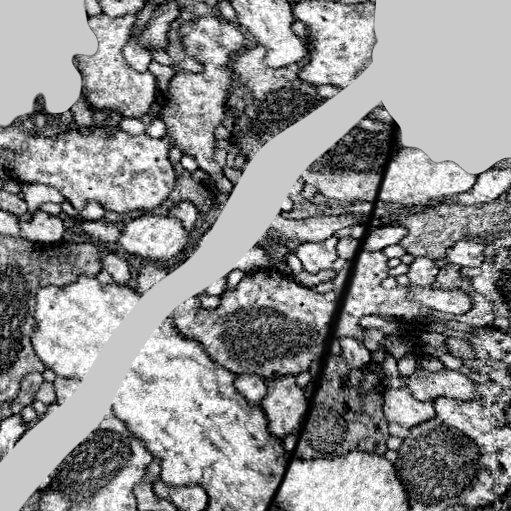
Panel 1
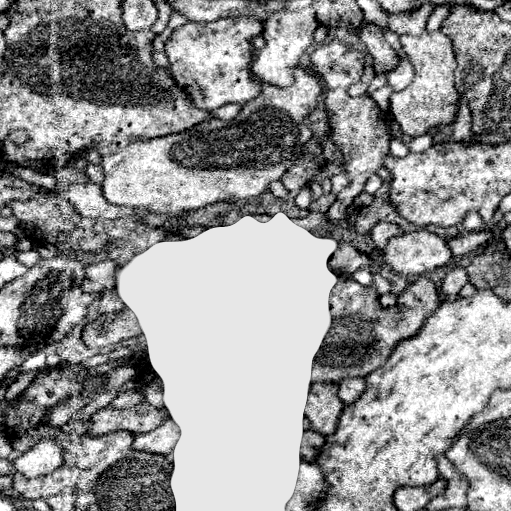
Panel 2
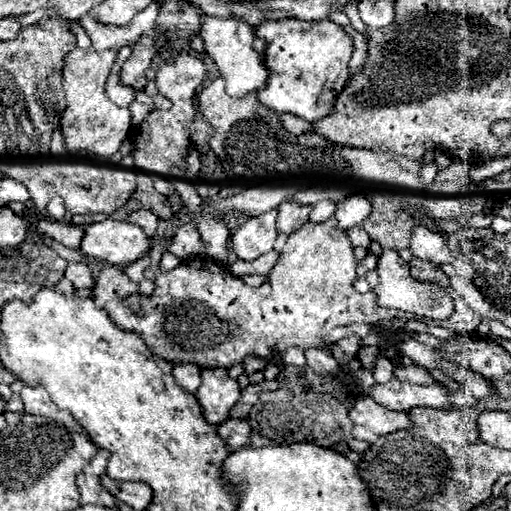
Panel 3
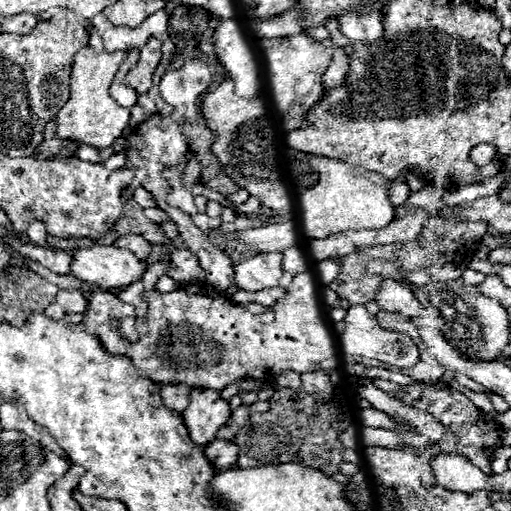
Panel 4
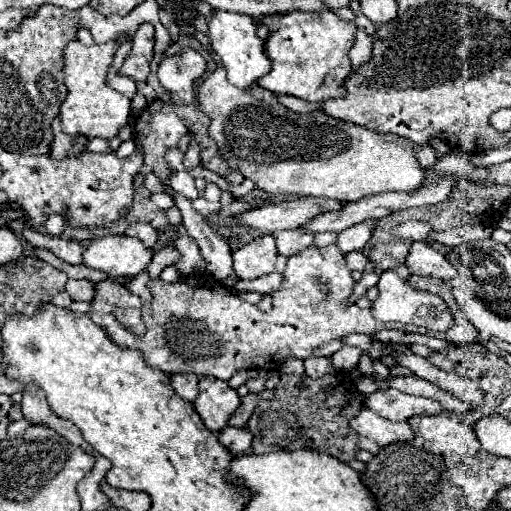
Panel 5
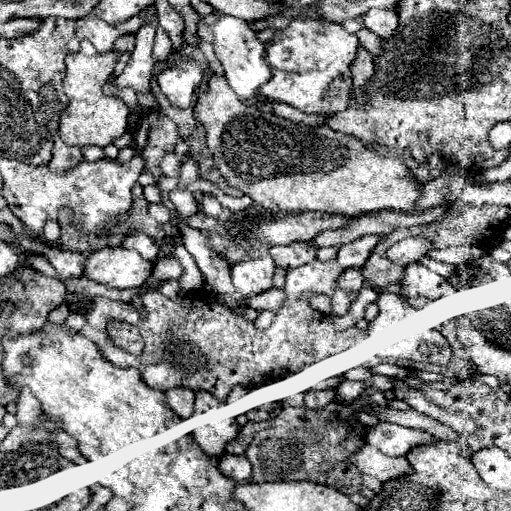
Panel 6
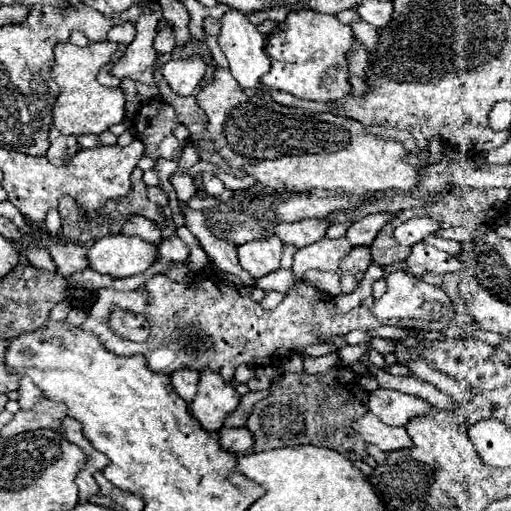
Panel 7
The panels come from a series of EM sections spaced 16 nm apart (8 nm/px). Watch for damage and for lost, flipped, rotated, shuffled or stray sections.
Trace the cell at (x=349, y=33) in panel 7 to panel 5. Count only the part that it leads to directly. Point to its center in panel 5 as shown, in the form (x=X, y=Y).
(x=309, y=51)

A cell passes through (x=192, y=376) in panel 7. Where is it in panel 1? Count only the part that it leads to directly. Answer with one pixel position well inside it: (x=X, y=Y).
(x=253, y=387)

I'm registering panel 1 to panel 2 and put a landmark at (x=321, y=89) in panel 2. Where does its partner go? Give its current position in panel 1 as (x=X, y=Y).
(x=233, y=67)

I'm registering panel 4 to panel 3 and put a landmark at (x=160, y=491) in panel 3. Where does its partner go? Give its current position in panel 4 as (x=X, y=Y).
(x=137, y=508)

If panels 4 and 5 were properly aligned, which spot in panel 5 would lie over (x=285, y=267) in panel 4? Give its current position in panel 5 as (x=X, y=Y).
(x=279, y=251)

